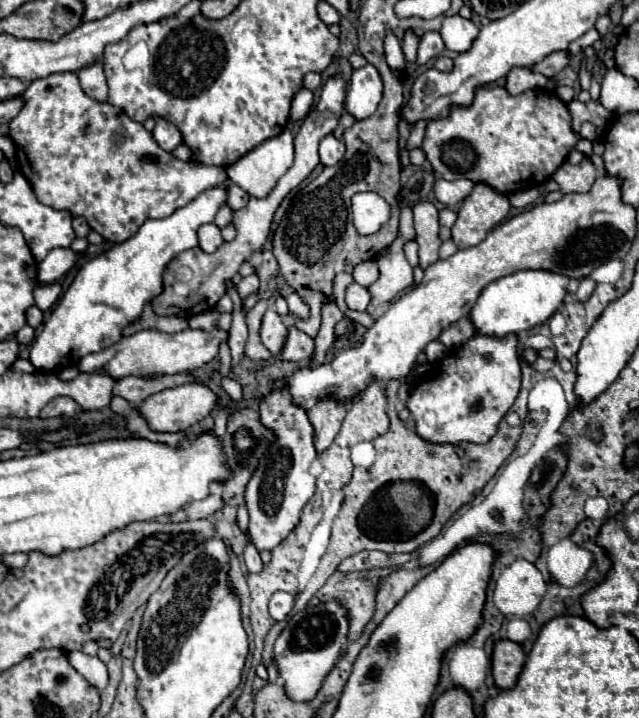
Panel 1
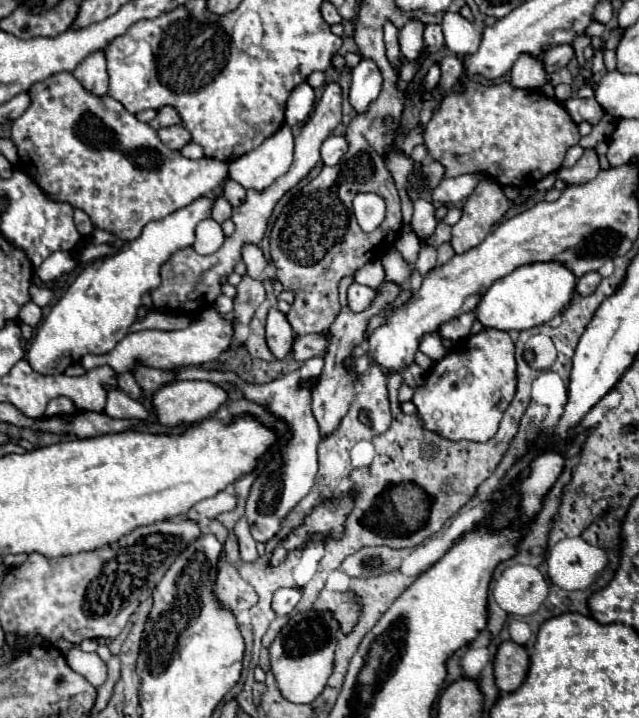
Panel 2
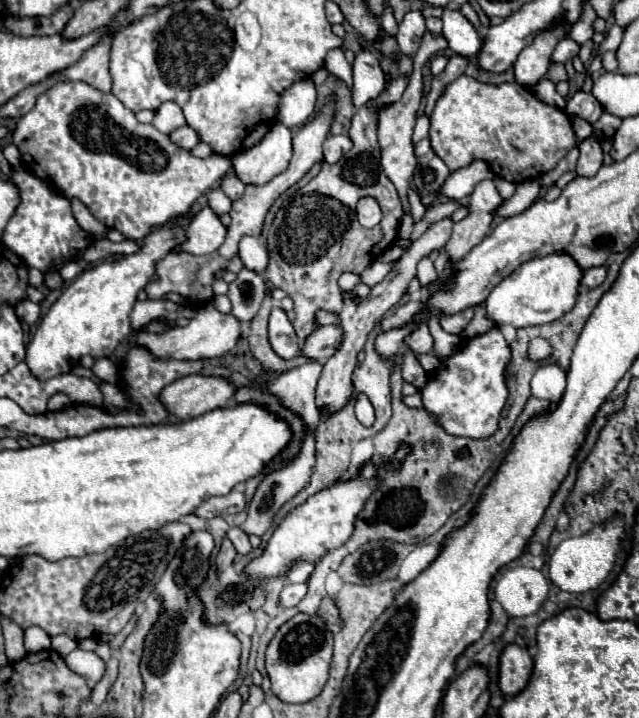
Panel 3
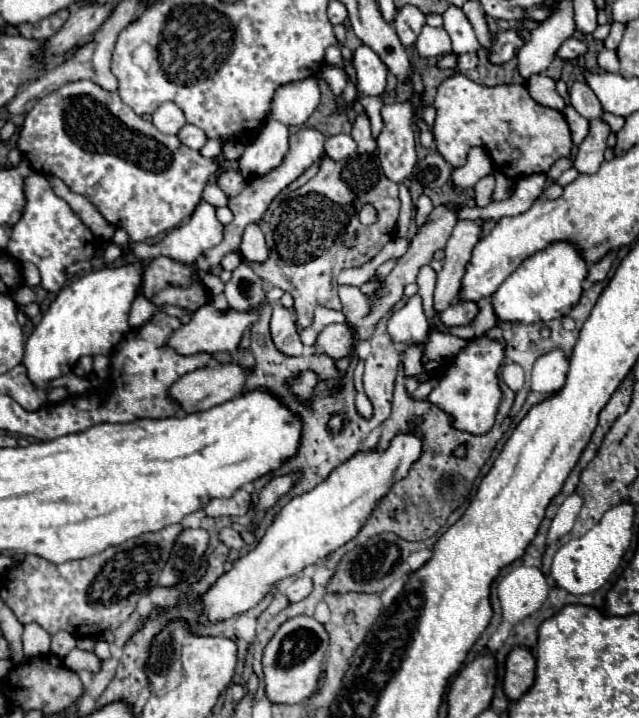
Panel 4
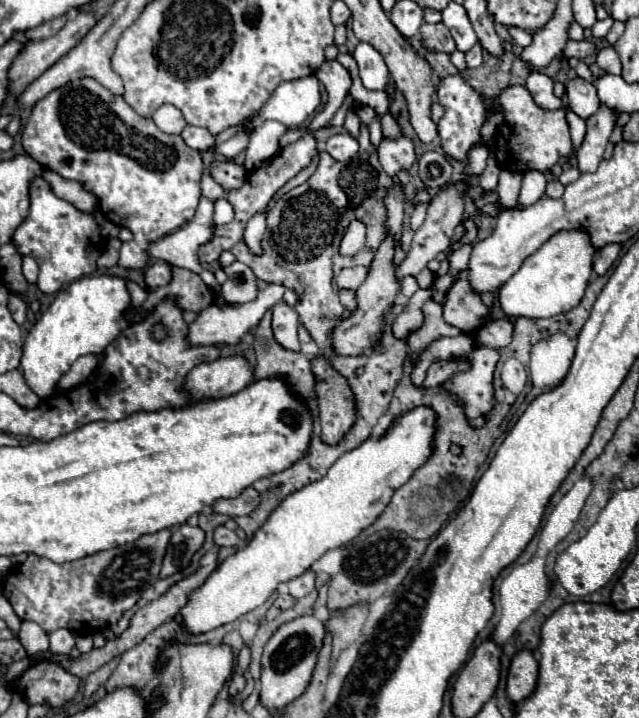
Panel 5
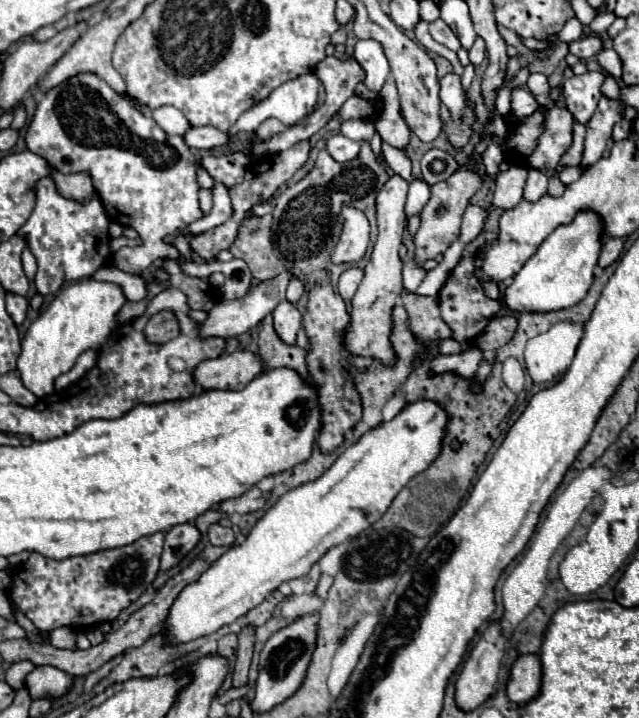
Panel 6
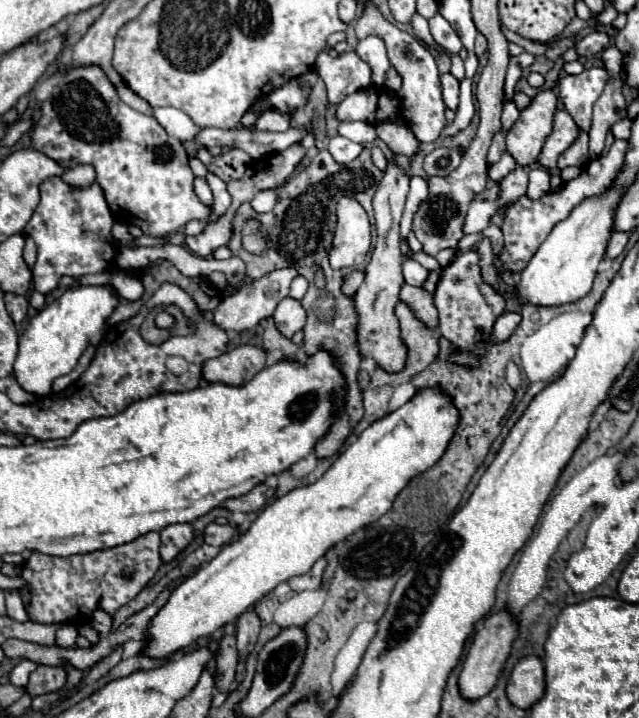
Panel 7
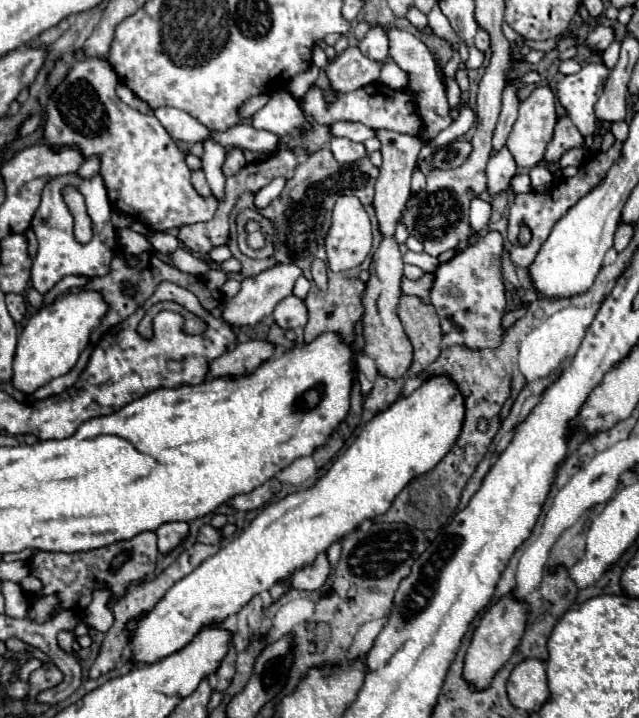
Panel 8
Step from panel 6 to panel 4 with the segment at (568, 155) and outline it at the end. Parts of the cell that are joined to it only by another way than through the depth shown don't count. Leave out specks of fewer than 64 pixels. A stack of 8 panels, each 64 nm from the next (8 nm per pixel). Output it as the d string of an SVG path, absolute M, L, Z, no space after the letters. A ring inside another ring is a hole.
M566 106L566 108L564 108L564 116L566 116L568 124L570 124L572 140L574 140L574 144L578 146L578 144L586 138L590 124L588 124L588 120L586 120L586 118L582 118L582 116L572 108L572 106Z

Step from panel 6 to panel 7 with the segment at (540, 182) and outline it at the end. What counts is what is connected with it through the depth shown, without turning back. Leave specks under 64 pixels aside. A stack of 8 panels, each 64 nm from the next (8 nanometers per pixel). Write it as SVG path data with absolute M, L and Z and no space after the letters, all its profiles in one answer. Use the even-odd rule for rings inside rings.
M532 168L530 170L530 182L528 182L528 192L526 196L530 200L538 200L542 194L550 192L550 176L544 168Z

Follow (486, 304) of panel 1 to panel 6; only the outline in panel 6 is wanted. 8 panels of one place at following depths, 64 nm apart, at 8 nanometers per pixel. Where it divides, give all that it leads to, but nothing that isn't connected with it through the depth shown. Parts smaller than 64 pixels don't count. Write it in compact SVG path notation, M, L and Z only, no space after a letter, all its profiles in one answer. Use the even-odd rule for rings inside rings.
M578 212L574 222L558 226L538 248L538 252L528 258L522 270L512 278L512 284L504 290L504 304L512 312L554 312L578 304L594 276L602 248L602 220L594 212Z

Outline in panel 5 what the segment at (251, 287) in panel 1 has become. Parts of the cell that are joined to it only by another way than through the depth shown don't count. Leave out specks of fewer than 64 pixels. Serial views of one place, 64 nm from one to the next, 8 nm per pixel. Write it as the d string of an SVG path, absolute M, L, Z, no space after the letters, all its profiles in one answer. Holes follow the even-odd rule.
M256 214L246 230L244 230L244 244L246 248L250 250L250 254L256 254L256 256L262 256L264 250L262 250L262 238L264 238L264 232L266 232L266 216L264 214Z

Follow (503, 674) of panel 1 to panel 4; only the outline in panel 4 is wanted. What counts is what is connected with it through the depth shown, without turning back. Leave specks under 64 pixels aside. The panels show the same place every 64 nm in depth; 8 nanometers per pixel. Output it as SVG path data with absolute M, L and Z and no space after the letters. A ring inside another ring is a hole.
M514 646L506 656L506 672L504 672L504 694L510 700L518 700L534 682L536 660L528 648Z

